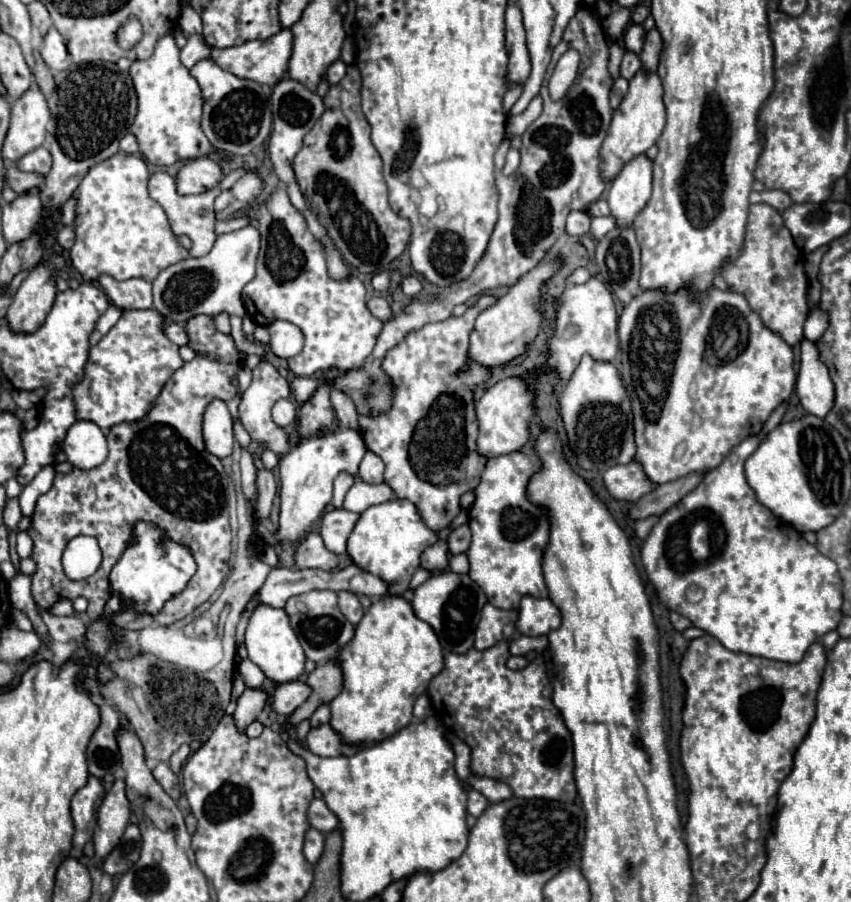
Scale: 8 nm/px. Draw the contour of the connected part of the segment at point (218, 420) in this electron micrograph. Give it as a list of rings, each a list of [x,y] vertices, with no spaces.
[[[214,399],[204,413],[204,443],[206,449],[216,457],[232,455],[234,431],[228,405],[222,399]]]

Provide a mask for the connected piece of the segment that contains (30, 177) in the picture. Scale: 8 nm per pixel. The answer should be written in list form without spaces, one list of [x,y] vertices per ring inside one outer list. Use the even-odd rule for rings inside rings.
[[[8,167],[6,169],[6,181],[10,183],[10,187],[16,191],[16,193],[22,193],[22,191],[30,191],[34,187],[42,187],[44,185],[44,175],[40,173],[26,173],[26,171],[20,171],[16,167]]]

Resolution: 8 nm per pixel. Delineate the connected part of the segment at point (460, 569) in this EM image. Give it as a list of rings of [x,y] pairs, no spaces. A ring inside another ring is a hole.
[[[462,553],[462,555],[454,555],[450,559],[450,571],[454,573],[468,573],[468,557]]]

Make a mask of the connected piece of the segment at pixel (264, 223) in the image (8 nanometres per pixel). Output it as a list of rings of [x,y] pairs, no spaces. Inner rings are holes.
[[[280,187],[272,193],[272,197],[258,207],[254,213],[258,231],[260,231],[260,251],[258,251],[258,265],[256,265],[256,277],[246,283],[242,289],[242,301],[246,307],[248,317],[256,325],[268,325],[276,319],[284,319],[294,323],[302,329],[306,343],[304,349],[288,359],[288,367],[298,377],[310,377],[316,371],[326,371],[330,367],[336,369],[360,369],[364,367],[366,357],[372,353],[378,333],[382,329],[382,321],[376,319],[368,307],[366,307],[366,287],[364,283],[350,273],[346,279],[332,279],[328,275],[326,267],[326,247],[320,239],[316,239],[308,225],[304,215],[290,203],[286,187]]]

